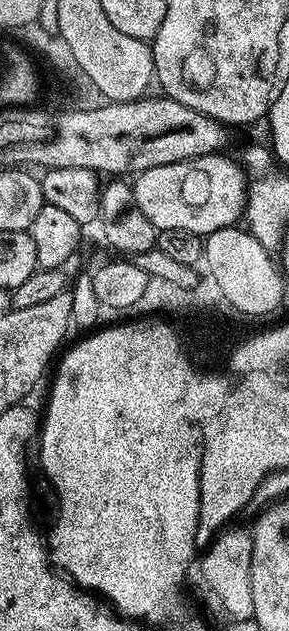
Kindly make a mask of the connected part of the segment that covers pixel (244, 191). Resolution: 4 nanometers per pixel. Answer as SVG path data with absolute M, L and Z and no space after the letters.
M206 154L142 171L133 182L134 209L140 210L156 231L181 228L181 232L206 236L218 229L234 227L247 209L249 178L243 175L244 167L238 161L235 163L225 155Z

